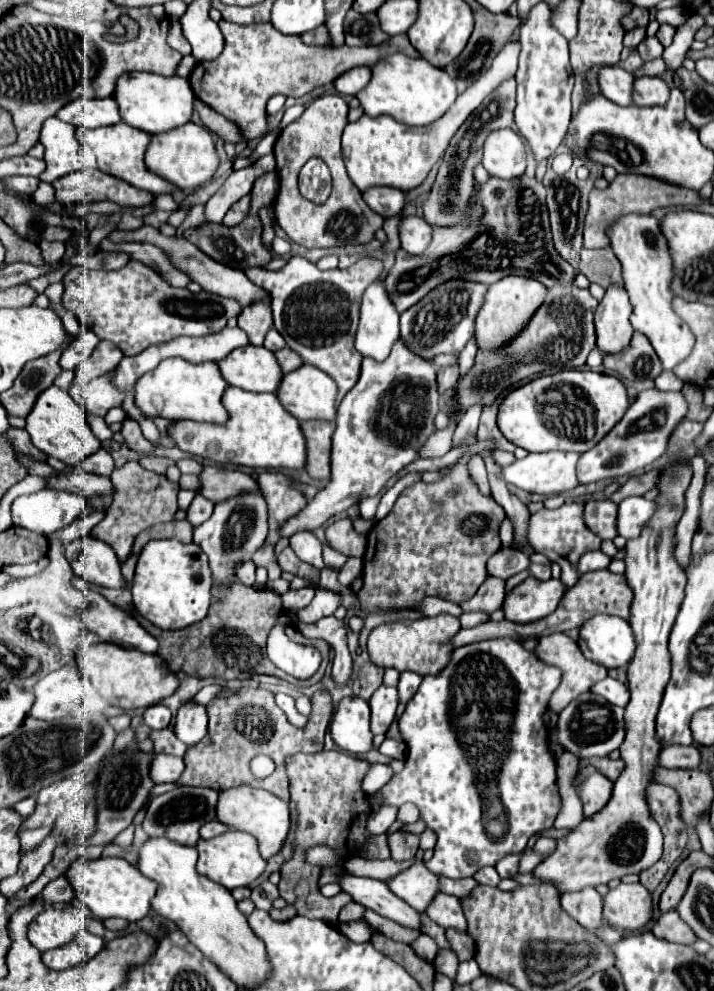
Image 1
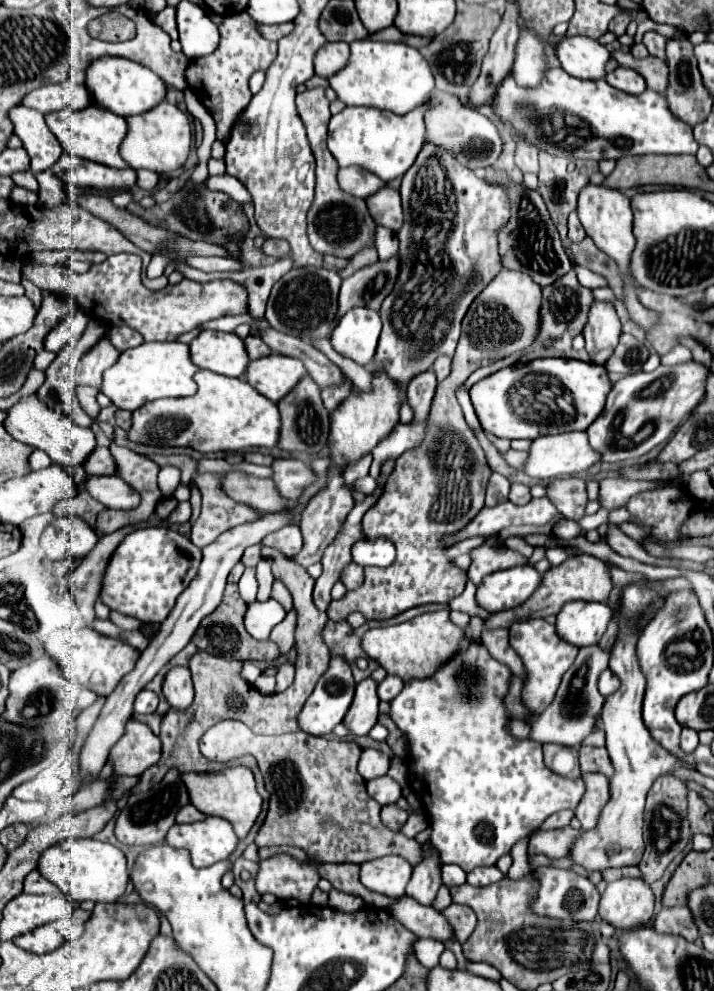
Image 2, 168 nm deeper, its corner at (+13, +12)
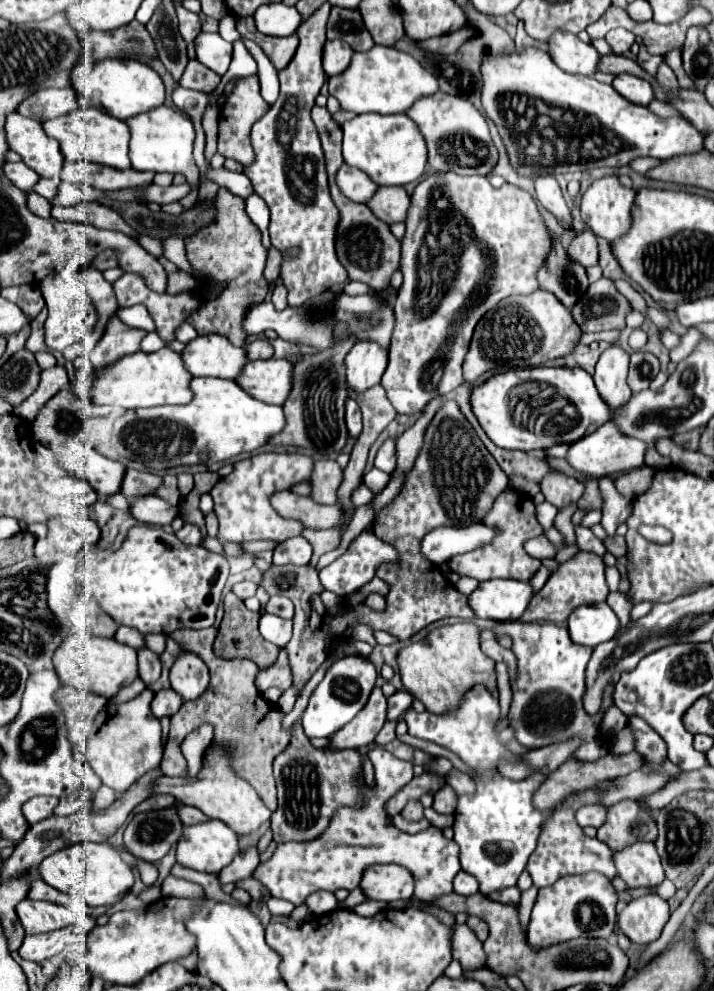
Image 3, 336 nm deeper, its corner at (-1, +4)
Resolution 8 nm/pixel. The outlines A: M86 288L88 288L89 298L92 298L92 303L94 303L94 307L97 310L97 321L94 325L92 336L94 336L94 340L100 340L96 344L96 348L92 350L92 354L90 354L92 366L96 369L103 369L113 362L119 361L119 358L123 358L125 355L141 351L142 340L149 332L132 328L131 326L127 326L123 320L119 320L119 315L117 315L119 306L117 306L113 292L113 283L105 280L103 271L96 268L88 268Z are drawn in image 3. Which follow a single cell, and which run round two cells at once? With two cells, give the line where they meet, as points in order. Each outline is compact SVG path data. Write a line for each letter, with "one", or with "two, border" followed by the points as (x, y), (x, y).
A: two, border (116, 313), (107, 320), (100, 339)

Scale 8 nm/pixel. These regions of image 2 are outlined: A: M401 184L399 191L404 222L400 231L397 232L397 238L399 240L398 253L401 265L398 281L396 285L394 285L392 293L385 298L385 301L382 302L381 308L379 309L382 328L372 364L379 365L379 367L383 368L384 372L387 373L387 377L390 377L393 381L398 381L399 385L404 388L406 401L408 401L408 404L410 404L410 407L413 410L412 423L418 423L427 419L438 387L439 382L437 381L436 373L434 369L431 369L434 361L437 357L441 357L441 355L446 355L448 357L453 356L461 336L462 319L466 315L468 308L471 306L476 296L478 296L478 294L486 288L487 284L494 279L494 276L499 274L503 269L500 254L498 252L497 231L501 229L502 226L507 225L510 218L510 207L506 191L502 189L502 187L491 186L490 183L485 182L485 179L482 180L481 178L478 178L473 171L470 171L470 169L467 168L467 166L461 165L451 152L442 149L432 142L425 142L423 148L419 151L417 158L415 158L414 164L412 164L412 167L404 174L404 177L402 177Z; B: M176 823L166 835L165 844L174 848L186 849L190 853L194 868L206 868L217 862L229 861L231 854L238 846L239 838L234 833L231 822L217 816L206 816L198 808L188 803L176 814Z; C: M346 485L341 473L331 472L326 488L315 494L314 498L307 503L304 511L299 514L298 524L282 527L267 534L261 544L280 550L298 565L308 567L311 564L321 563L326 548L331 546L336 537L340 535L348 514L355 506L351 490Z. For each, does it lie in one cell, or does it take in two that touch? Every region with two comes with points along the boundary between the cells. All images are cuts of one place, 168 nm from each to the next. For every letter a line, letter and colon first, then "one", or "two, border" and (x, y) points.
A: two, border (430, 369), (428, 368), (413, 377), (405, 388)
B: two, border (206, 817), (189, 823), (176, 823)
C: two, border (298, 524), (302, 536), (302, 547), (291, 557)

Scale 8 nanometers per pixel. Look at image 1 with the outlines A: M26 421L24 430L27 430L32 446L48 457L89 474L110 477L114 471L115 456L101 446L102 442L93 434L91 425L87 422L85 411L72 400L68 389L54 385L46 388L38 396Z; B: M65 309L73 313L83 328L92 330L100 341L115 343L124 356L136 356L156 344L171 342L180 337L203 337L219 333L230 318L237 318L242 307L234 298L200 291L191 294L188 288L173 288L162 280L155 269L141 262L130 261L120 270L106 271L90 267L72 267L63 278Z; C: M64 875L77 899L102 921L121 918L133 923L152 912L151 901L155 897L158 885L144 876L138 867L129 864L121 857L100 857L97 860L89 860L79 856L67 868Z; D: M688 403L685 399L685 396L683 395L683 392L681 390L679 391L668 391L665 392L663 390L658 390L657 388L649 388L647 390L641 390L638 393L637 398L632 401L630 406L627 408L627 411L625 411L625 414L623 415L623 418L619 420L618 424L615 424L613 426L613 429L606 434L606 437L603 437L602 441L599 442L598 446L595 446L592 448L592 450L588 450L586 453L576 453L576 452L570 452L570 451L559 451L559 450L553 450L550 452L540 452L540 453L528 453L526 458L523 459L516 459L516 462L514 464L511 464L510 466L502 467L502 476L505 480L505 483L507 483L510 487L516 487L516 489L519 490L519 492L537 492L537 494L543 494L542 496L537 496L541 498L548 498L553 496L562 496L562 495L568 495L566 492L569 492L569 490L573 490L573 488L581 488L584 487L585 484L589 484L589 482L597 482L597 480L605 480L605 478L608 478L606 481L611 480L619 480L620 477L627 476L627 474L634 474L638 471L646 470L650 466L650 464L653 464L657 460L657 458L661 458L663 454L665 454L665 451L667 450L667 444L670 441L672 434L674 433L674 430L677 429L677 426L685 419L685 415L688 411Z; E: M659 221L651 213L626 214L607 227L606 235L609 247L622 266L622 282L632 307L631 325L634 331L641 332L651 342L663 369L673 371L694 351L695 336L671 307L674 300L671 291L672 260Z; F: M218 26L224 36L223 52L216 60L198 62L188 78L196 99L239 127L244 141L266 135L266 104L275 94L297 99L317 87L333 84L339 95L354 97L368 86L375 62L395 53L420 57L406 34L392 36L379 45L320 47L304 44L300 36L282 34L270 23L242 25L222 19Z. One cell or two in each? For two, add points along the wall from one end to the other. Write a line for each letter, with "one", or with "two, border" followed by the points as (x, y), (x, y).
A: two, border (102, 447), (87, 457), (79, 465), (79, 468)
B: one
C: one
D: two, border (582, 453), (575, 467), (577, 479), (581, 486)
E: one
F: two, border (370, 67), (359, 65), (347, 69), (331, 83)

